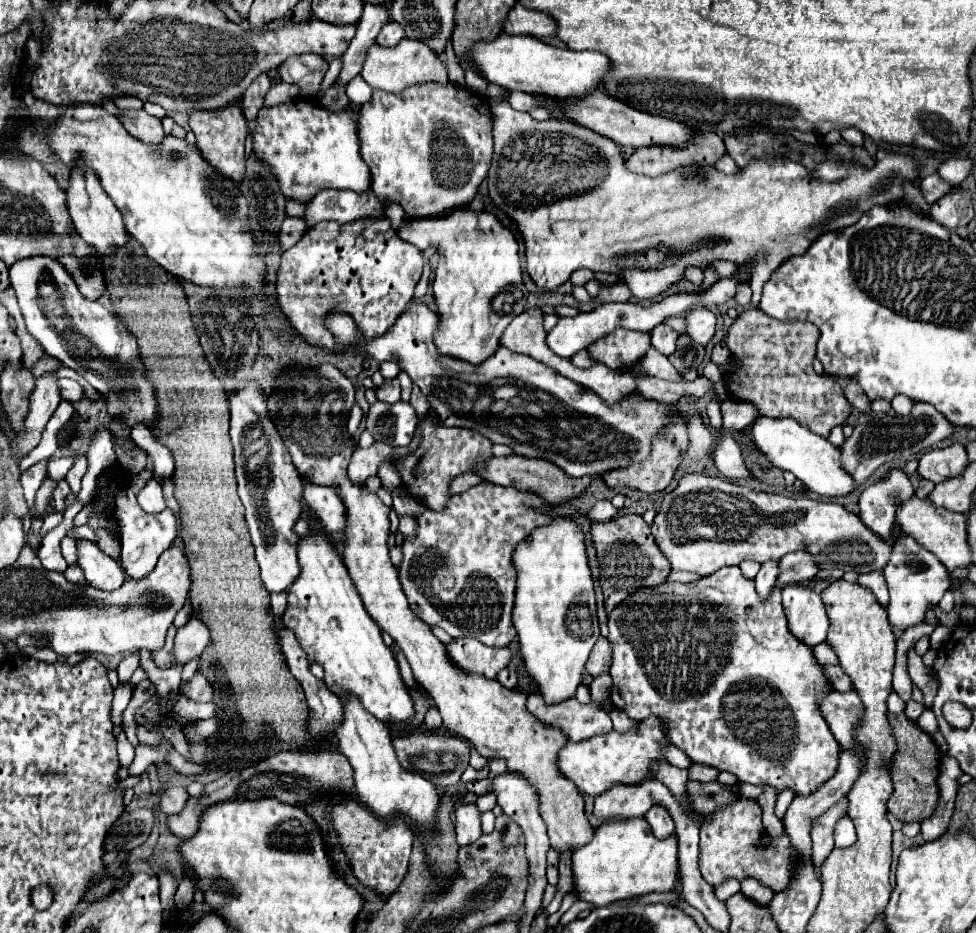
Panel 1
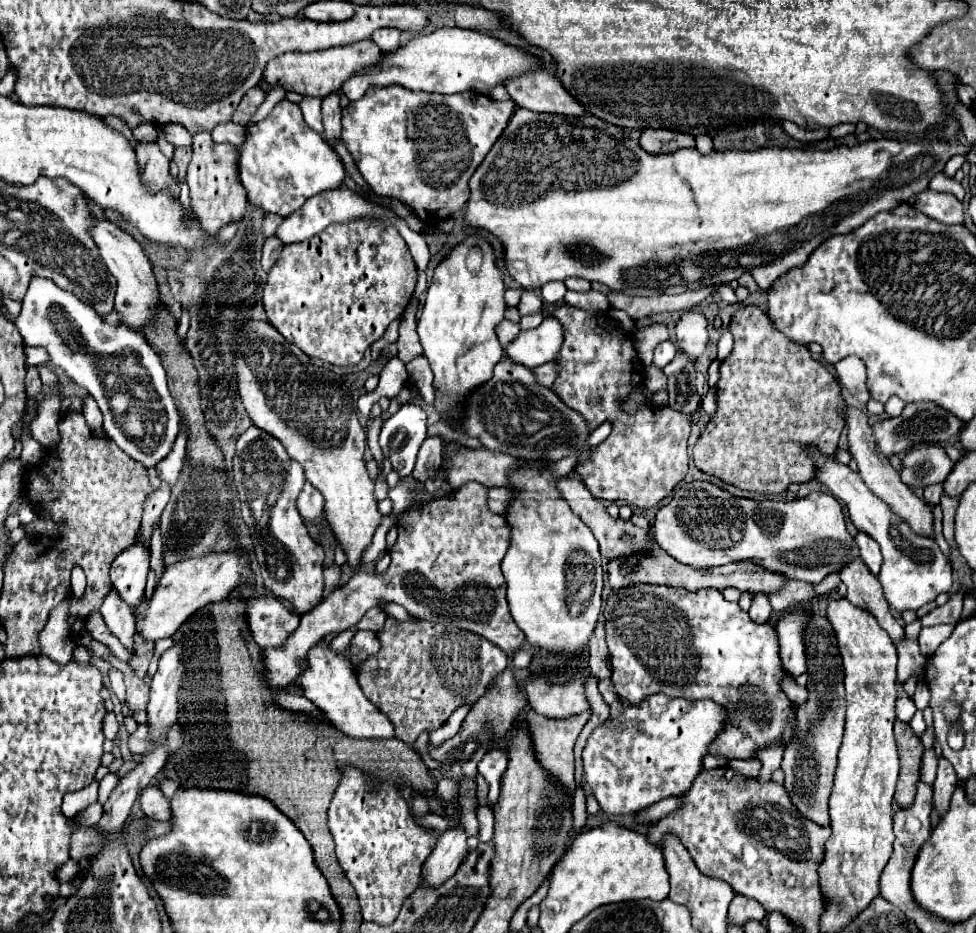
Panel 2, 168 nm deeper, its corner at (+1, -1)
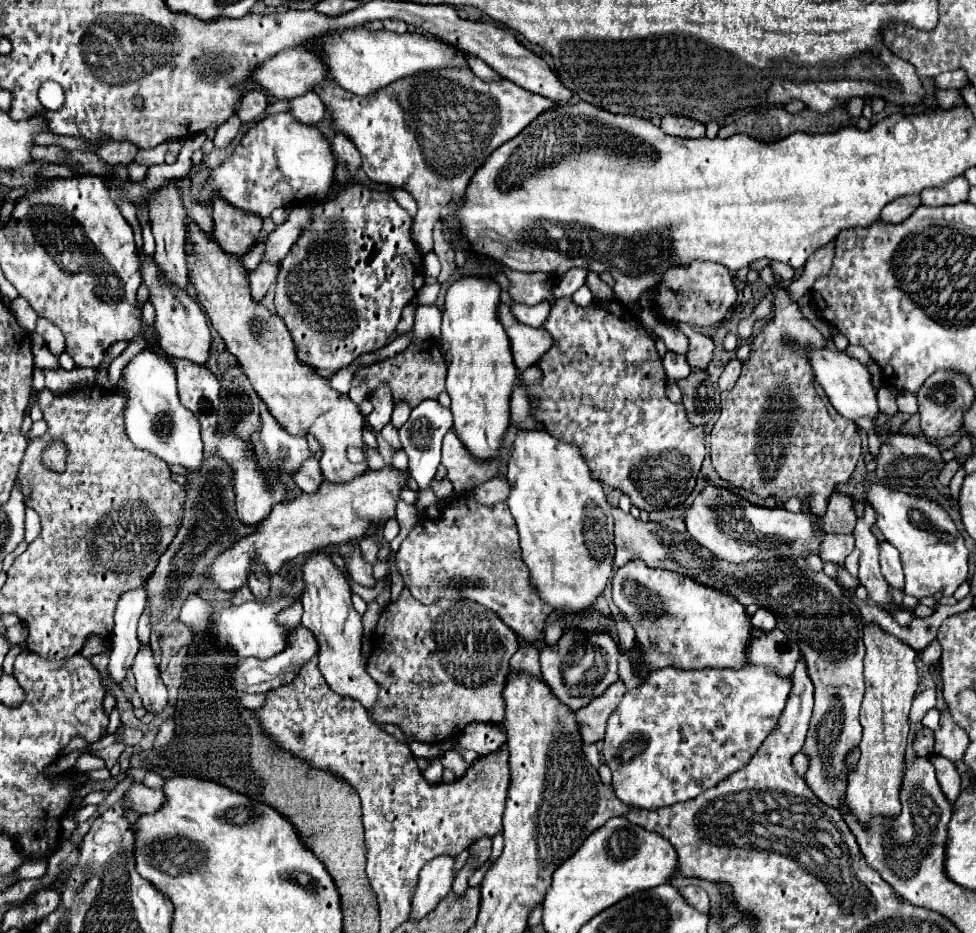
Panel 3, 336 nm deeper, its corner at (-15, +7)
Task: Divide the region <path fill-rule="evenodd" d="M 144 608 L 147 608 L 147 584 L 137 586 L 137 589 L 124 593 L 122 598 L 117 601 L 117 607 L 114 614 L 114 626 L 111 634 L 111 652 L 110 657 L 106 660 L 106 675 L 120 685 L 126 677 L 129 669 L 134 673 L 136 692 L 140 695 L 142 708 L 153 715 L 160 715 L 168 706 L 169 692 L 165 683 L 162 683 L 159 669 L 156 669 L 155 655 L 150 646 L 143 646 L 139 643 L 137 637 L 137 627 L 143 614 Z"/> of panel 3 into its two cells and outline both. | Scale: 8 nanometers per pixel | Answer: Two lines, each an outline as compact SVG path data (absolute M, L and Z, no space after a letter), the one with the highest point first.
M146 583L124 593L117 601L111 634L111 652L106 660L108 664L106 675L116 685L123 683L127 671L133 667L136 654L142 646L137 637L137 627L144 608L147 608Z
M140 646L133 662L136 692L140 695L142 708L153 715L160 715L168 706L169 692L162 683L159 669L156 669L155 655L150 646Z

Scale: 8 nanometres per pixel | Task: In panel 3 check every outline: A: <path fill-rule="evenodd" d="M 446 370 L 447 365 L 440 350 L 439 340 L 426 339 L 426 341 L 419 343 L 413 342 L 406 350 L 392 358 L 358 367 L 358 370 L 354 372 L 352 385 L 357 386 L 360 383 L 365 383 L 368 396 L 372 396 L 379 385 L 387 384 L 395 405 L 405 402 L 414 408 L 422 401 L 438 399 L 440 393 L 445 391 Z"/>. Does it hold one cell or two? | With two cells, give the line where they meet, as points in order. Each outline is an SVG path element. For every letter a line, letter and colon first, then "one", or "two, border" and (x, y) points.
A: one

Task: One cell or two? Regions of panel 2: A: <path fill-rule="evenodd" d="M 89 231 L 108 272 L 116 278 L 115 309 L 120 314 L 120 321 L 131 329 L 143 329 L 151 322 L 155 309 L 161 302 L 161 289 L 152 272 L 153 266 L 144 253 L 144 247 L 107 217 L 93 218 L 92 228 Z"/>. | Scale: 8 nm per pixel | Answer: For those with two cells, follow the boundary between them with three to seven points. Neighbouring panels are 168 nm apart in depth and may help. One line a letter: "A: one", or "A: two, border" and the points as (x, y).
A: one

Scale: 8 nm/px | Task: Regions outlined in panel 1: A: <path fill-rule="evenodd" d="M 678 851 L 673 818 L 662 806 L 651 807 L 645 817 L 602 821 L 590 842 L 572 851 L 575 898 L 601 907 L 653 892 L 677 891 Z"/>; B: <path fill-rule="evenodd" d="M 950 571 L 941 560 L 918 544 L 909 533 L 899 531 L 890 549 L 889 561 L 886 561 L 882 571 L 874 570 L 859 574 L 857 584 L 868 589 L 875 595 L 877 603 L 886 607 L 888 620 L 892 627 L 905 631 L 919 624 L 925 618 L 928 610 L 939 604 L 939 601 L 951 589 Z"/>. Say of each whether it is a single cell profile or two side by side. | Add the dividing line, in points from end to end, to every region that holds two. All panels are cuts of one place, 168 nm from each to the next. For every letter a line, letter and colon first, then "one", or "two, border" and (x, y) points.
A: two, border (644, 817), (649, 830), (657, 838), (661, 840), (671, 835), (675, 836)
B: two, border (882, 571), (881, 573), (887, 584), (887, 593), (889, 595), (887, 607)

